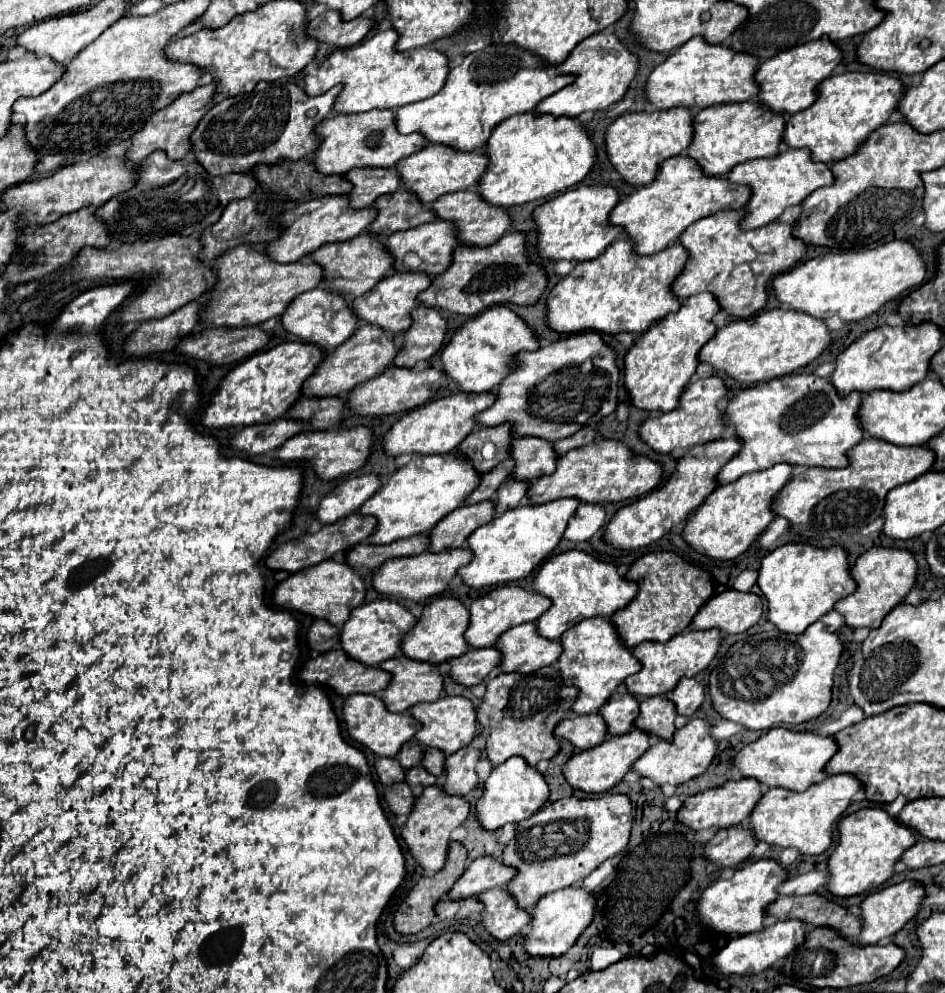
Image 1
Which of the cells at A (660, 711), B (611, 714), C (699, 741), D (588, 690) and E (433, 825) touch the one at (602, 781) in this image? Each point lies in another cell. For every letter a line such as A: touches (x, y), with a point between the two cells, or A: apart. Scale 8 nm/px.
A: touches (642, 730)
B: touches (622, 734)
C: touches (638, 758)
D: apart
E: apart

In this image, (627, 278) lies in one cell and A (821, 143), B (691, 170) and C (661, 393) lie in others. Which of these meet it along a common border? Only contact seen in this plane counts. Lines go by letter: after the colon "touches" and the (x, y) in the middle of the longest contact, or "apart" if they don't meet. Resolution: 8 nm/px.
A: apart
B: touches (648, 254)
C: touches (661, 318)

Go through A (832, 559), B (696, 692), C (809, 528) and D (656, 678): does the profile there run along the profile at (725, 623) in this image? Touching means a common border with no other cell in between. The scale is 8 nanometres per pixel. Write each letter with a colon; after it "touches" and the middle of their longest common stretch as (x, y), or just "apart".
A: touches (763, 601)
B: apart
C: apart
D: touches (707, 629)

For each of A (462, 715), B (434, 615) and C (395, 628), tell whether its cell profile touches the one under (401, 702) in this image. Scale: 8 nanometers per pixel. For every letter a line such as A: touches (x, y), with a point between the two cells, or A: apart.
A: touches (424, 702)
B: touches (416, 659)
C: touches (388, 659)

